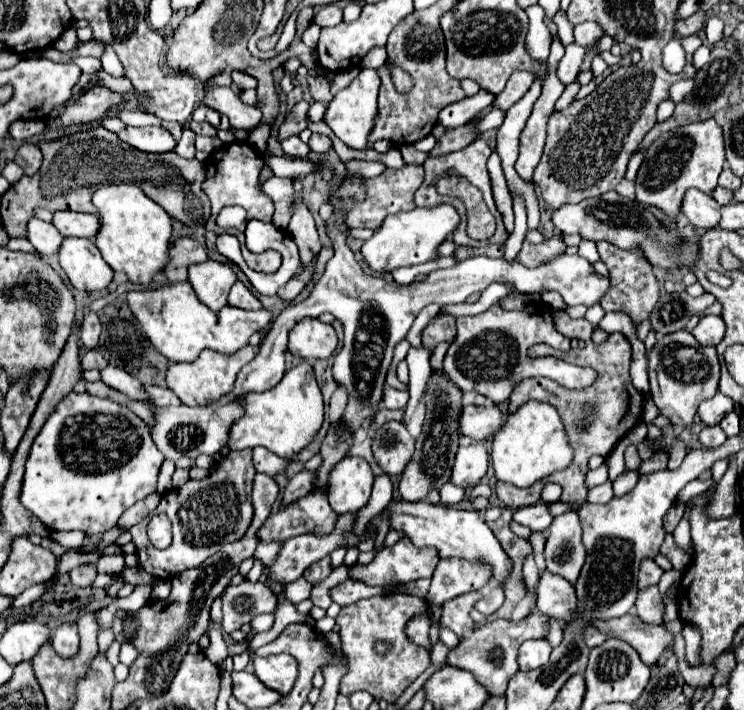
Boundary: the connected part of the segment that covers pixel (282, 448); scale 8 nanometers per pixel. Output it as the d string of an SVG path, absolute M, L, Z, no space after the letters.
M300 363L286 371L282 381L274 389L268 389L264 393L248 393L248 397L244 399L244 407L246 415L232 425L228 441L228 447L232 451L262 445L266 449L272 449L280 457L292 459L306 445L312 443L324 421L322 393L308 363Z

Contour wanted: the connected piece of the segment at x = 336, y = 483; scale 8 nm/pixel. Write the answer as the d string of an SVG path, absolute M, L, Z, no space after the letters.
M344 457L330 473L328 501L336 515L356 513L366 507L372 491L372 471L362 457Z

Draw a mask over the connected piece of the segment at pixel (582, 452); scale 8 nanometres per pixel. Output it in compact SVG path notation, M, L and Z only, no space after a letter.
M565 310L555 311L553 318L554 326L558 332L570 339L577 338L586 341L586 347L584 349L572 349L572 351L564 353L564 351L556 351L548 345L534 345L534 347L530 347L528 355L530 357L552 355L552 357L560 357L560 359L564 359L568 363L574 363L574 365L594 367L600 373L600 381L596 381L596 385L592 385L584 391L570 391L566 387L560 387L556 381L550 381L550 379L544 379L544 377L532 377L532 379L526 379L526 381L516 385L516 389L510 395L510 405L508 407L520 407L530 399L554 405L558 409L562 421L564 421L564 427L566 427L568 435L570 435L570 441L572 441L572 447L574 447L574 461L572 461L572 465L568 465L568 469L562 469L560 473L548 475L544 481L538 481L530 489L516 489L514 485L498 483L496 485L496 495L510 509L536 505L536 503L530 503L530 501L540 501L540 491L546 483L562 485L562 497L560 497L562 503L586 501L588 487L586 487L584 479L586 479L586 473L588 473L588 459L592 455L606 457L608 453L612 453L612 449L620 441L620 437L624 437L624 433L628 433L636 425L636 421L640 417L640 411L642 411L642 403L644 403L642 393L638 393L634 389L632 381L630 381L630 373L628 373L630 365L616 365L616 361L630 361L630 355L632 355L630 343L622 333L612 333L606 343L594 345L592 339L590 339L592 329L590 329L590 323L586 319L572 319L572 317L568 317Z

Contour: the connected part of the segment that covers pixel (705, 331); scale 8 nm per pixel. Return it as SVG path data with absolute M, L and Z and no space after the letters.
M720 315L700 317L698 325L692 331L692 335L698 339L700 345L718 345L724 339L724 333L726 333L726 325Z

